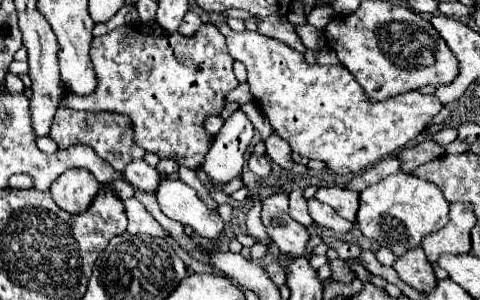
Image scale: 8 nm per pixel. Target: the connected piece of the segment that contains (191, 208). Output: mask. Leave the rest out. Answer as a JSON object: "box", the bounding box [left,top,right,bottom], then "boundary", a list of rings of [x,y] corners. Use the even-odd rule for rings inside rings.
{"box":[156,176,224,238],"boundary":[[[160,176],[156,198],[168,218],[192,226],[200,236],[218,238],[222,234],[224,220],[220,218],[218,210],[208,208],[198,192],[182,180]]]}

